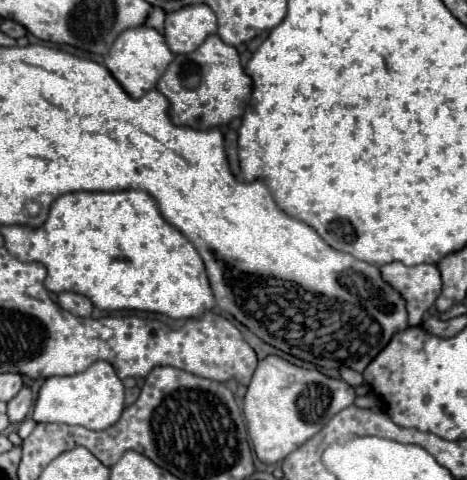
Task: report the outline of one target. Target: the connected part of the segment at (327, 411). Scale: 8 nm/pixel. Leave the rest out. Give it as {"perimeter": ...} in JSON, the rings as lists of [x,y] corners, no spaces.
{"perimeter":[[[275,354],[259,360],[243,400],[247,432],[257,458],[263,464],[281,462],[297,446],[315,436],[337,412],[351,406],[355,396],[353,386],[325,376],[317,368],[301,368]]]}

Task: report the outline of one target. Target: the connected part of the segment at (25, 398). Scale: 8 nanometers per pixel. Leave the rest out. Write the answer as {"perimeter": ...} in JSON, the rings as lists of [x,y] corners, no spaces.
{"perimeter":[[[23,386],[19,394],[7,402],[7,416],[11,422],[23,422],[33,404],[33,392],[29,386]]]}

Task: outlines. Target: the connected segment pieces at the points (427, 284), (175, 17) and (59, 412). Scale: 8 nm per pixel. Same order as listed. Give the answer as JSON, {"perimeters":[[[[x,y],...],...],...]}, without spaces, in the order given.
{"perimeters":[[[[385,264],[379,266],[383,280],[397,288],[401,296],[405,296],[407,312],[409,312],[409,326],[421,326],[423,314],[435,304],[435,298],[441,292],[441,276],[435,264],[419,264],[419,266],[405,266],[405,264]]],[[[205,4],[185,6],[165,18],[165,40],[173,54],[197,50],[207,36],[217,32],[217,18]]],[[[97,360],[85,372],[73,376],[51,376],[43,382],[33,420],[35,422],[61,422],[71,426],[85,426],[89,430],[105,430],[115,424],[125,408],[125,388],[117,378],[113,366],[105,360]]]]}

